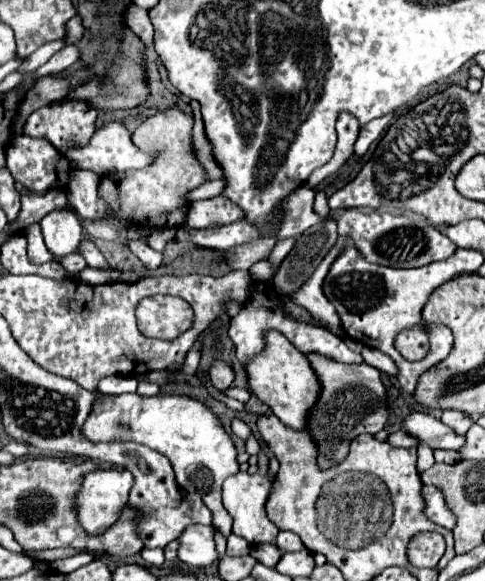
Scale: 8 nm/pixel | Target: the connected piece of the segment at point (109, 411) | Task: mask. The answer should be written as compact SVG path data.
M138 393L96 395L92 411L82 425L82 435L94 443L142 443L166 455L176 469L178 485L190 493L198 493L204 505L212 511L214 531L228 537L232 533L230 513L222 505L222 483L226 477L240 471L236 447L220 417L202 401L188 395L158 395L140 397Z

